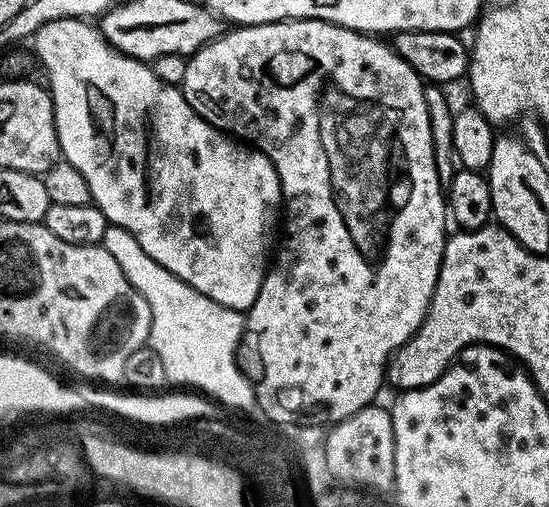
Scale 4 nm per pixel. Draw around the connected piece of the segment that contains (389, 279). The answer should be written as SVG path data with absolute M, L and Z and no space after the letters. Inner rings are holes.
M294 18L282 22L267 22L261 26L236 26L229 30L232 30L229 34L228 31L221 33L219 38L206 43L201 50L197 50L195 54L187 59L186 76L182 83L182 89L186 104L190 104L190 108L194 108L194 112L198 112L198 116L202 116L202 120L206 120L214 128L223 130L225 134L239 140L241 143L262 151L270 160L270 164L274 164L274 172L278 172L280 197L282 199L282 226L283 229L285 226L288 231L284 234L284 243L281 244L280 251L278 251L279 246L275 251L274 261L271 263L270 269L265 273L264 283L254 300L254 304L246 312L246 330L250 338L252 334L252 342L256 345L256 358L260 361L261 378L260 383L257 381L254 386L254 402L257 407L260 405L262 409L268 412L271 411L280 422L284 421L285 418L290 422L300 422L304 418L304 413L308 413L310 417L317 418L320 422L335 424L346 420L350 416L354 416L354 412L371 406L377 401L376 393L379 392L380 385L383 387L386 382L388 361L393 358L400 347L405 346L415 336L416 330L423 324L424 317L428 315L428 305L432 299L436 281L440 275L440 265L442 264L444 243L446 241L446 233L444 234L446 194L438 180L438 172L434 164L434 144L430 136L430 116L428 115L426 96L424 95L425 83L420 75L414 72L414 68L410 68L410 64L406 60L402 60L402 56L398 56L396 50L393 50L387 41L381 40L376 36L369 36L359 30L348 30L344 26L336 26L333 22L323 22L317 18Z

